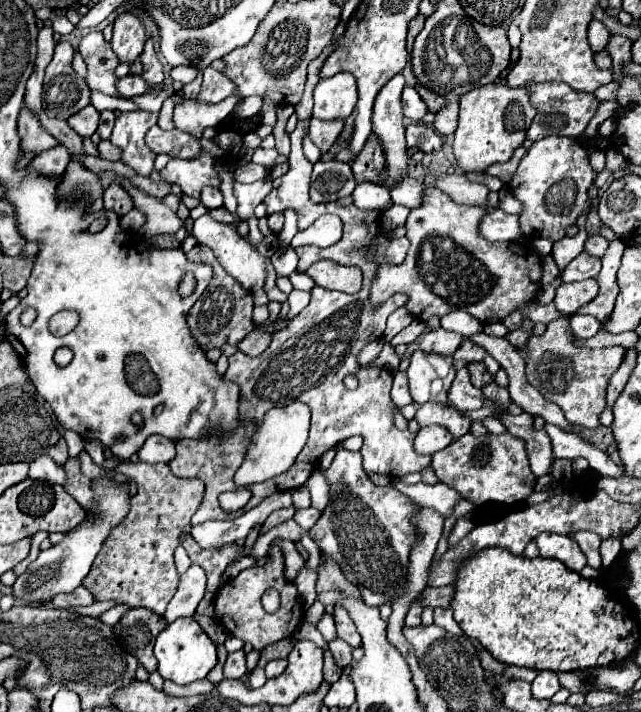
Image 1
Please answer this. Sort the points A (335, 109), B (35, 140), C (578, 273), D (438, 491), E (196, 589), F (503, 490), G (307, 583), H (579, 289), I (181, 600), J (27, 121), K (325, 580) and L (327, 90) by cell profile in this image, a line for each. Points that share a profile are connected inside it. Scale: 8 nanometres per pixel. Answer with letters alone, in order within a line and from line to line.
A L
B J
C
D
E I
F
G
H
K

